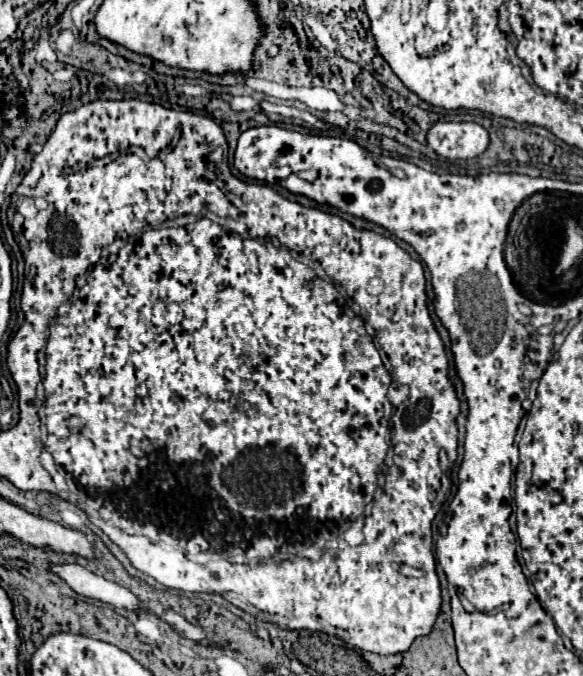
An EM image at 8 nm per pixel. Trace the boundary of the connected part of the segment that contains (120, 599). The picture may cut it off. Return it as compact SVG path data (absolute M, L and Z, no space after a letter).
M56 565L52 567L52 571L62 577L78 595L84 595L88 599L96 599L102 603L110 603L114 607L124 607L130 611L140 611L146 609L144 603L138 601L136 595L132 595L126 587L106 581L104 577L94 575L92 571L88 571L82 565Z

